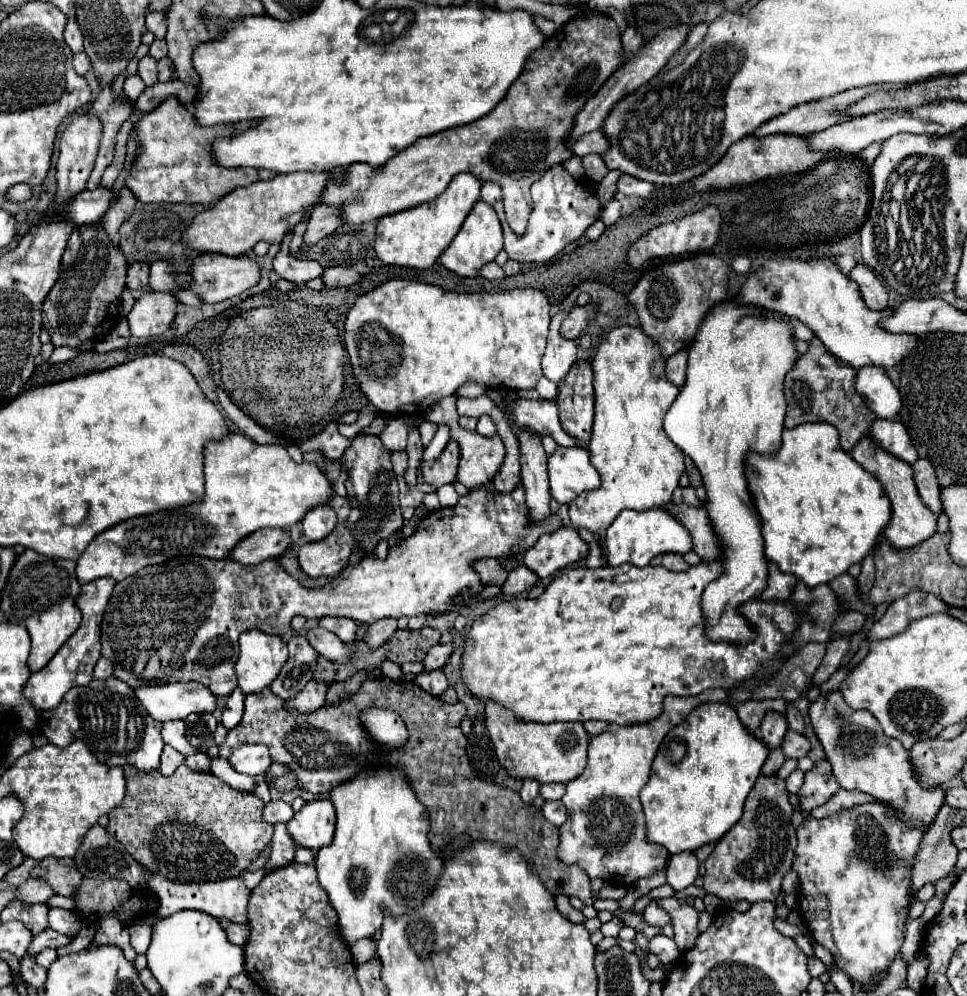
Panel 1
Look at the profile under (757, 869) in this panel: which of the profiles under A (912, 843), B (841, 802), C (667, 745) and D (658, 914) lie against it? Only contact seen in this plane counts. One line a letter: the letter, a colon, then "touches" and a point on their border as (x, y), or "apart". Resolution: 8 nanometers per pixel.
A: touches (795, 848)
B: apart
C: touches (742, 808)
D: apart

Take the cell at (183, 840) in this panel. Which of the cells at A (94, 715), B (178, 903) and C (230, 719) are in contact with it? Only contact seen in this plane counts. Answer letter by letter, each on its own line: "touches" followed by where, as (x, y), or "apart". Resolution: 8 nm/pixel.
A: touches (139, 769)
B: touches (192, 881)
C: apart

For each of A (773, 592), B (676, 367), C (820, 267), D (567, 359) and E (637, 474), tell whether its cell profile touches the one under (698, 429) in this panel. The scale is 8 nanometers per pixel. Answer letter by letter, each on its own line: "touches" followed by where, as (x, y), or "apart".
A: touches (766, 579)
B: touches (686, 369)
C: touches (745, 303)
D: apart
E: touches (664, 427)

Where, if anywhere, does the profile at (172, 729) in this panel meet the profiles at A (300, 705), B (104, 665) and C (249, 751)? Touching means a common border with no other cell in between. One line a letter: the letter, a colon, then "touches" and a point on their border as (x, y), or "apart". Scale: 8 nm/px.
A: apart
B: apart
C: apart

